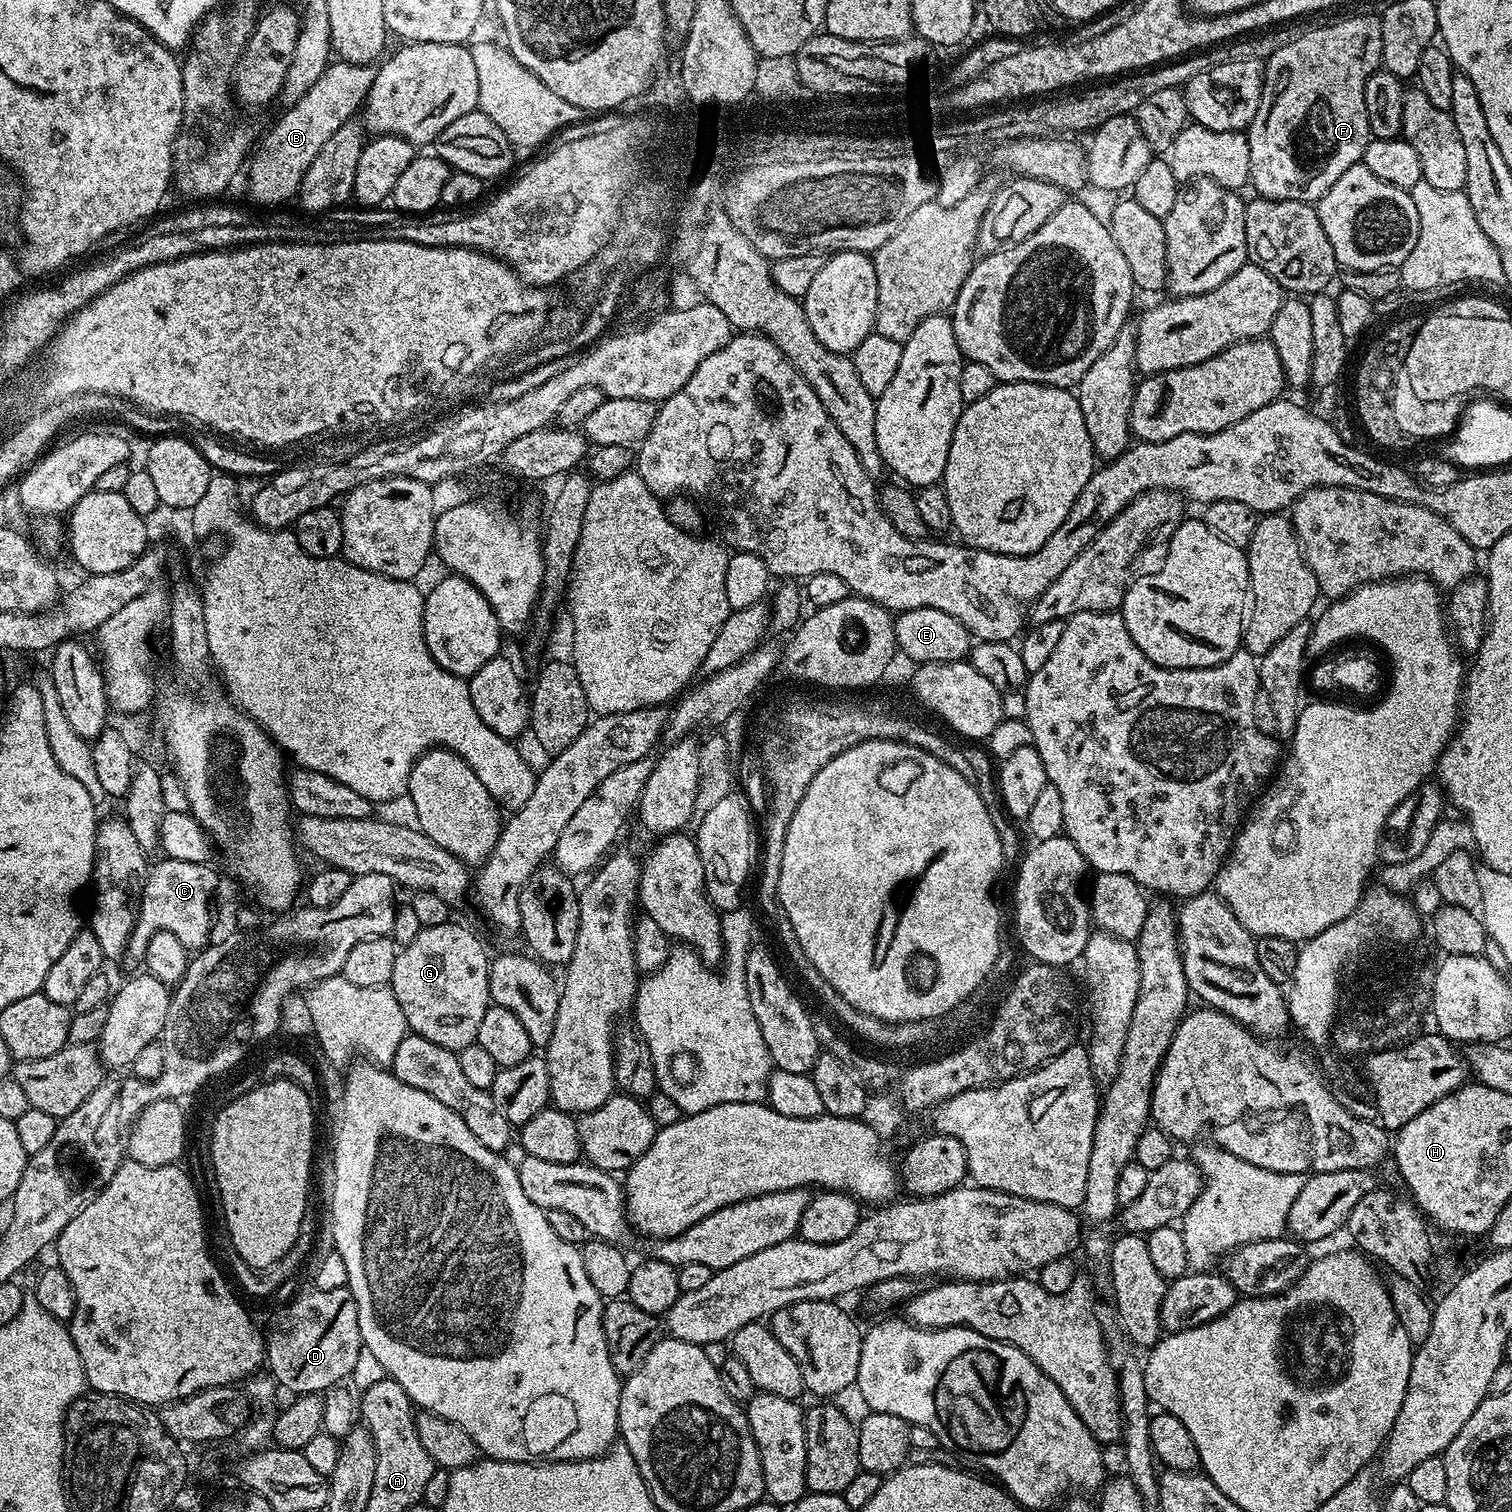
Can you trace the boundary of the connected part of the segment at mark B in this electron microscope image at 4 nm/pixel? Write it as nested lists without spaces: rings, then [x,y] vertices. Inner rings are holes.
[[[341,60],[329,63],[313,86],[294,104],[285,109],[282,116],[265,134],[260,146],[253,151],[248,172],[248,194],[253,202],[274,208],[299,193],[301,180],[318,151],[329,141],[334,132],[349,123],[363,107],[369,90],[377,77],[379,67],[375,63],[352,64]]]

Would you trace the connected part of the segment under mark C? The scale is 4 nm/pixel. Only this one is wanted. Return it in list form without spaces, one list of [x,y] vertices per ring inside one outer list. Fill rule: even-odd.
[[[160,858],[148,869],[144,889],[136,909],[136,919],[132,925],[130,942],[124,951],[123,967],[143,965],[146,946],[150,938],[158,932],[169,932],[189,950],[200,950],[213,939],[212,899],[216,896],[216,872],[211,863],[178,862]]]

